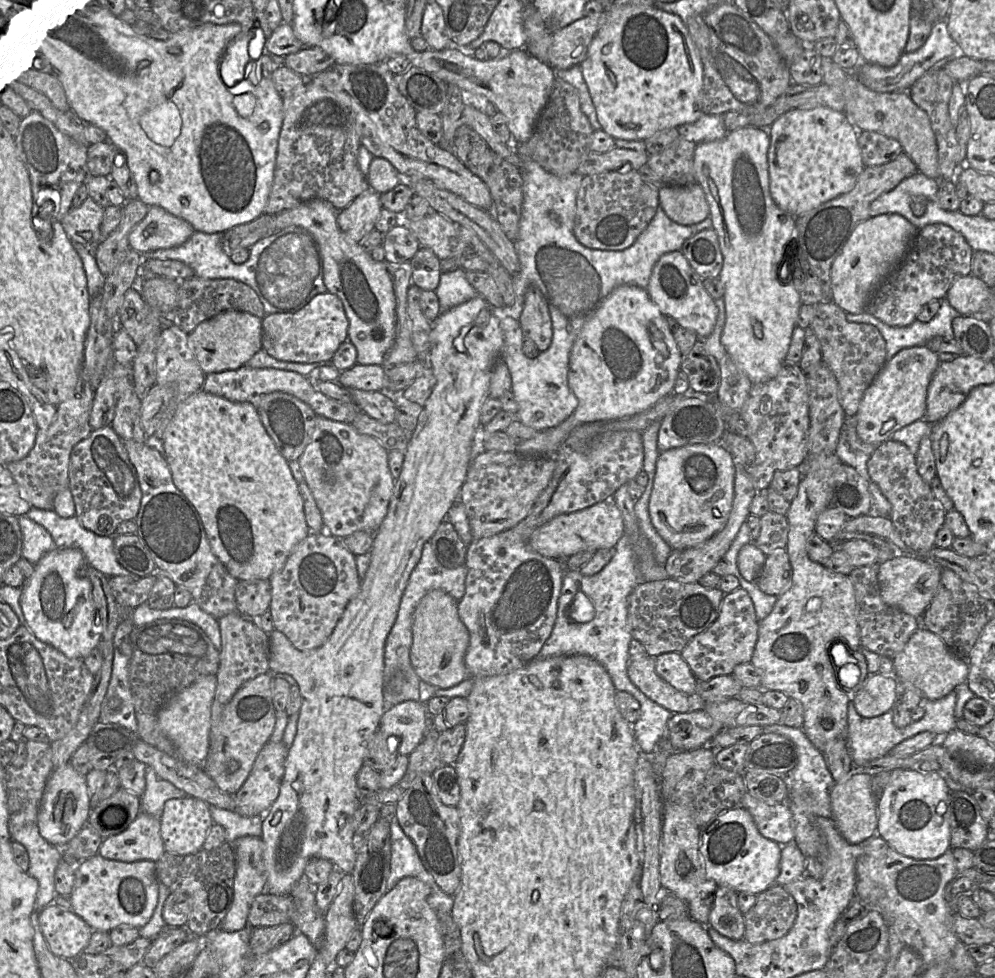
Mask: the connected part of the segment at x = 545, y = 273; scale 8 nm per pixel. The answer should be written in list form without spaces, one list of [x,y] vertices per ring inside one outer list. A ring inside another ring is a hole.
[[[522,156],[521,174],[523,178],[523,204],[522,204],[521,217],[519,221],[518,237],[514,241],[516,252],[519,258],[520,270],[517,274],[513,275],[512,277],[513,289],[515,293],[515,304],[513,307],[510,308],[510,313],[500,318],[500,328],[502,330],[503,338],[504,338],[504,345],[503,345],[503,349],[501,352],[501,359],[506,363],[510,371],[510,374],[511,374],[511,378],[512,378],[511,390],[518,404],[518,412],[517,412],[516,418],[524,425],[536,430],[537,432],[541,432],[543,430],[556,427],[559,424],[566,421],[578,407],[579,401],[577,397],[575,396],[575,394],[571,391],[569,384],[568,384],[569,357],[570,357],[570,352],[574,344],[574,341],[581,327],[585,323],[585,321],[592,316],[595,310],[601,305],[601,303],[609,296],[609,294],[616,287],[620,285],[630,284],[630,285],[635,285],[635,286],[638,286],[638,287],[641,287],[647,290],[649,280],[652,274],[652,270],[655,264],[657,263],[657,261],[660,259],[660,257],[668,252],[679,251],[679,250],[681,251],[684,242],[696,233],[693,233],[693,230],[691,229],[691,225],[690,226],[680,225],[672,221],[666,215],[663,208],[661,206],[658,206],[656,214],[651,220],[651,222],[648,224],[646,229],[638,236],[636,241],[630,247],[624,250],[600,250],[600,249],[588,248],[584,246],[583,244],[581,244],[577,240],[574,234],[574,220],[576,216],[577,194],[578,194],[578,190],[580,188],[581,182],[584,176],[578,173],[573,173],[568,176],[554,175],[546,171],[543,167],[541,167],[537,162],[535,162],[529,156]],[[530,286],[537,287],[542,292],[544,297],[546,298],[548,307],[549,307],[550,316],[551,316],[552,330],[553,330],[552,341],[551,341],[549,348],[545,351],[540,352],[539,355],[533,359],[527,358],[522,351],[524,335],[523,335],[520,323],[518,321],[522,307],[524,305],[525,293]]]

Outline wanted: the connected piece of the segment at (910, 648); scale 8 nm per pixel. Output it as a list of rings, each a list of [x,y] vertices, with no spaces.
[[[922,625],[911,635],[904,649],[893,658],[893,675],[898,681],[913,683],[923,694],[923,697],[936,700],[946,696],[959,684],[967,681],[969,664],[953,653],[944,641]]]

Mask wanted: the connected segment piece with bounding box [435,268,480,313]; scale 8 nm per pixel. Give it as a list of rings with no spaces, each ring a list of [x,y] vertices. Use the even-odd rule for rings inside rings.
[[[463,268],[442,272],[435,290],[441,313],[480,295],[466,280],[465,272]]]

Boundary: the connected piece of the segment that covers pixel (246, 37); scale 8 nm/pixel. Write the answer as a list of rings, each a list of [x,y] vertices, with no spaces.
[[[243,30],[227,45],[219,66],[220,76],[227,86],[235,85],[243,79],[250,60],[248,42],[254,34],[253,30]]]

